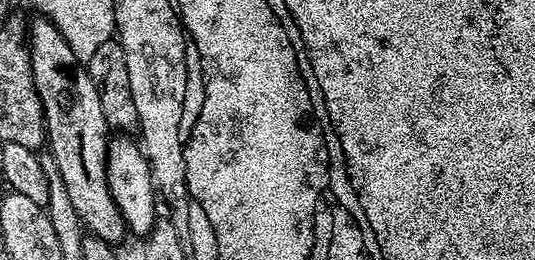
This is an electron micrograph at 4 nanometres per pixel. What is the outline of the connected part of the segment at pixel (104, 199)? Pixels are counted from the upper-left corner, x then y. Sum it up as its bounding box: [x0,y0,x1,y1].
[29,16,129,244]

